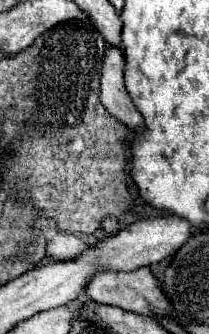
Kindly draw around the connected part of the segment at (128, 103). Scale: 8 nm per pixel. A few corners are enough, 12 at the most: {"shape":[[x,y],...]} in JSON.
{"shape":[[106,45],[100,101],[132,131],[142,115],[124,87],[124,55]]}

